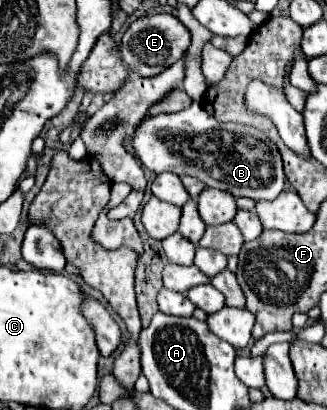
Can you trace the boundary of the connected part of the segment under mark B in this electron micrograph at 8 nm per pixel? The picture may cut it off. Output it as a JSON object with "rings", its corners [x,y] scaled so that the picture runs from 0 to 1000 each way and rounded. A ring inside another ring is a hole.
{"rings":[[[593,244],[557,273],[434,293],[404,332],[404,366],[459,420],[581,424],[642,459],[697,463],[709,478],[771,483],[777,493],[838,488],[875,449],[856,371],[813,327],[752,302],[661,298],[618,263],[612,244]]]}

